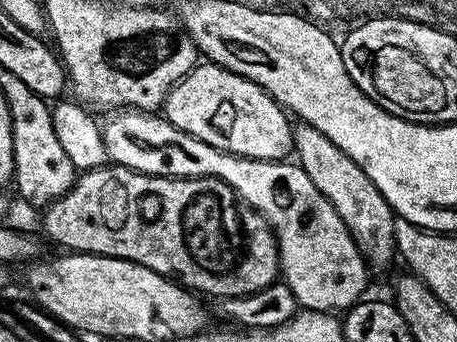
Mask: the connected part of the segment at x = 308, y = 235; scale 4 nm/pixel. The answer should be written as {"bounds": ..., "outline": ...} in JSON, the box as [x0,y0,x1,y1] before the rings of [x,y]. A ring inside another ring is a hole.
{"bounds":[102,108,368,312],"outline":[[[126,108],[111,118],[114,119],[102,126],[106,157],[111,163],[125,166],[127,170],[155,174],[161,178],[218,178],[230,185],[249,209],[262,215],[278,240],[281,281],[292,292],[292,296],[296,296],[299,307],[345,312],[365,295],[362,293],[366,290],[368,263],[352,240],[344,220],[340,220],[336,208],[328,204],[320,188],[316,188],[316,184],[308,180],[308,172],[304,172],[301,166],[290,160],[265,162],[255,158],[242,158],[238,154],[226,154],[223,150],[212,148],[212,144],[204,144],[204,140],[176,128],[165,116],[154,112]]]}

